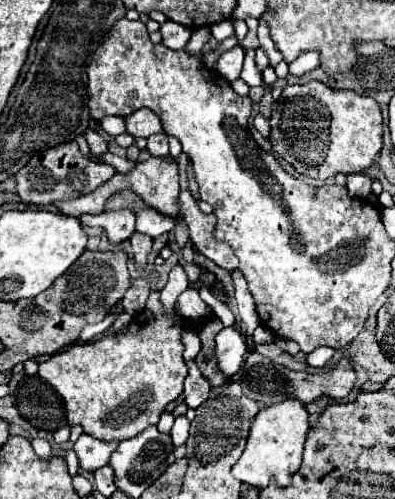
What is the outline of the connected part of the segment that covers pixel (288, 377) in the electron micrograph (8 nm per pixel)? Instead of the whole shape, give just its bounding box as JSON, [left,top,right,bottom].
[240,351,354,407]

